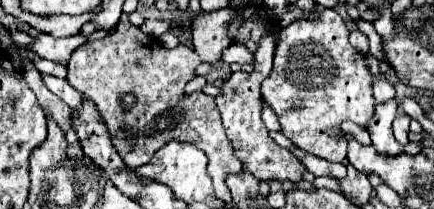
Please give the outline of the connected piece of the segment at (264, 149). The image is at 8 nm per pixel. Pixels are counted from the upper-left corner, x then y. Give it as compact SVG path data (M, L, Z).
M263 34L259 38L259 46L255 50L255 70L253 72L233 72L229 80L223 82L221 92L215 96L215 104L223 116L223 126L225 134L231 142L231 148L235 156L241 160L243 170L251 172L259 180L291 180L299 182L305 166L303 162L297 162L297 158L287 150L281 148L275 140L269 138L267 128L261 120L261 82L269 76L273 69L273 59L275 53L275 40L273 34Z

